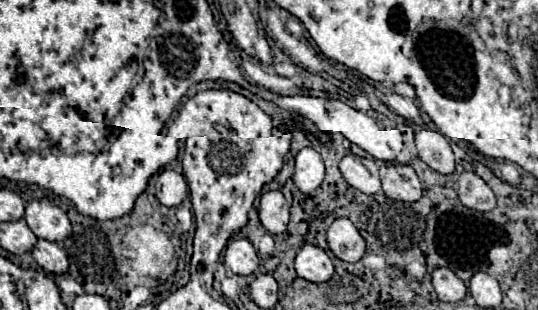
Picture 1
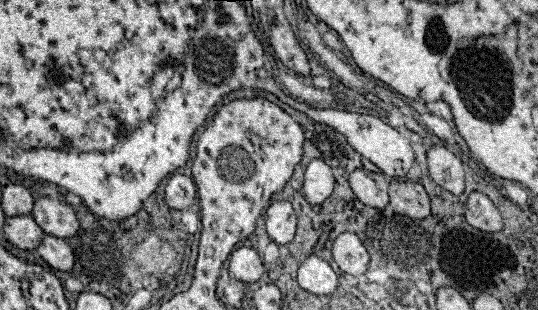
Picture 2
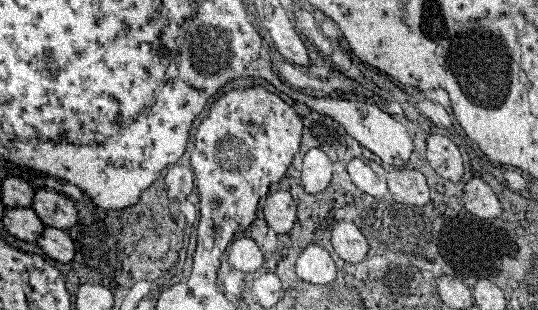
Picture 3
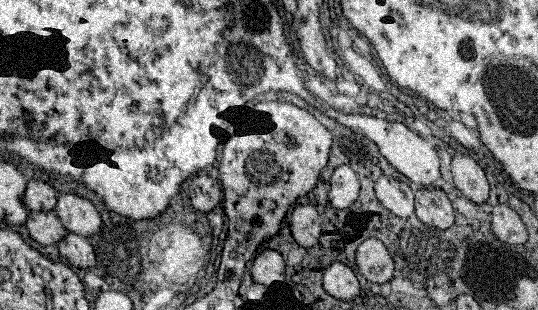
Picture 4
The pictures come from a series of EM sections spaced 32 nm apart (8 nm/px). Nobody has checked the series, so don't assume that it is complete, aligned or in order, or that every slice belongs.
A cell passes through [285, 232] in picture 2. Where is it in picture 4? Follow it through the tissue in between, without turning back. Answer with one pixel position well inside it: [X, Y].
[305, 226]

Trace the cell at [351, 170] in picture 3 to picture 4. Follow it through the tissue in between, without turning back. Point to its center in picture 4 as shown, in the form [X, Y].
[397, 196]

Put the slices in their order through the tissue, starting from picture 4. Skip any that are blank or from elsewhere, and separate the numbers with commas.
4, 1, 2, 3

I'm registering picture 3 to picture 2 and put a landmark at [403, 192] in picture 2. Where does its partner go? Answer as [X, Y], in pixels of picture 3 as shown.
[401, 179]

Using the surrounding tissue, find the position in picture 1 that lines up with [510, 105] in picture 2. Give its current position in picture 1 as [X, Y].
[477, 82]

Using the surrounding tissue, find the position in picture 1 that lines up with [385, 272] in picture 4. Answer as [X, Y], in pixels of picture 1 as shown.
[357, 250]

